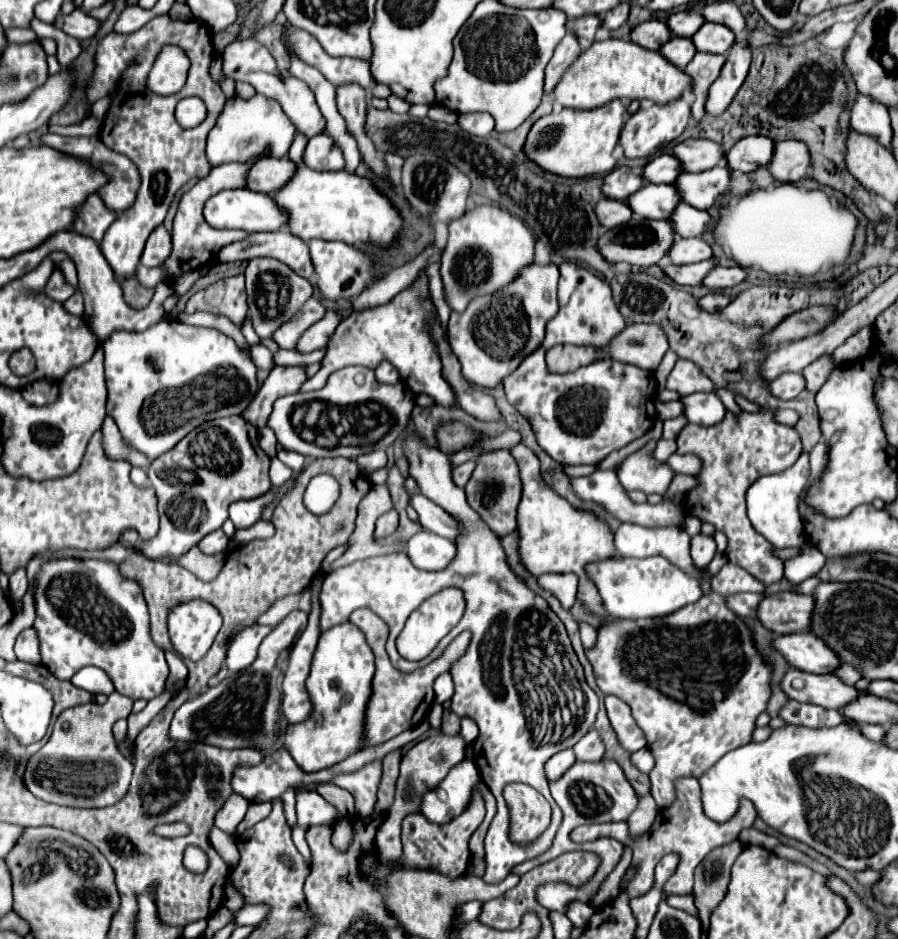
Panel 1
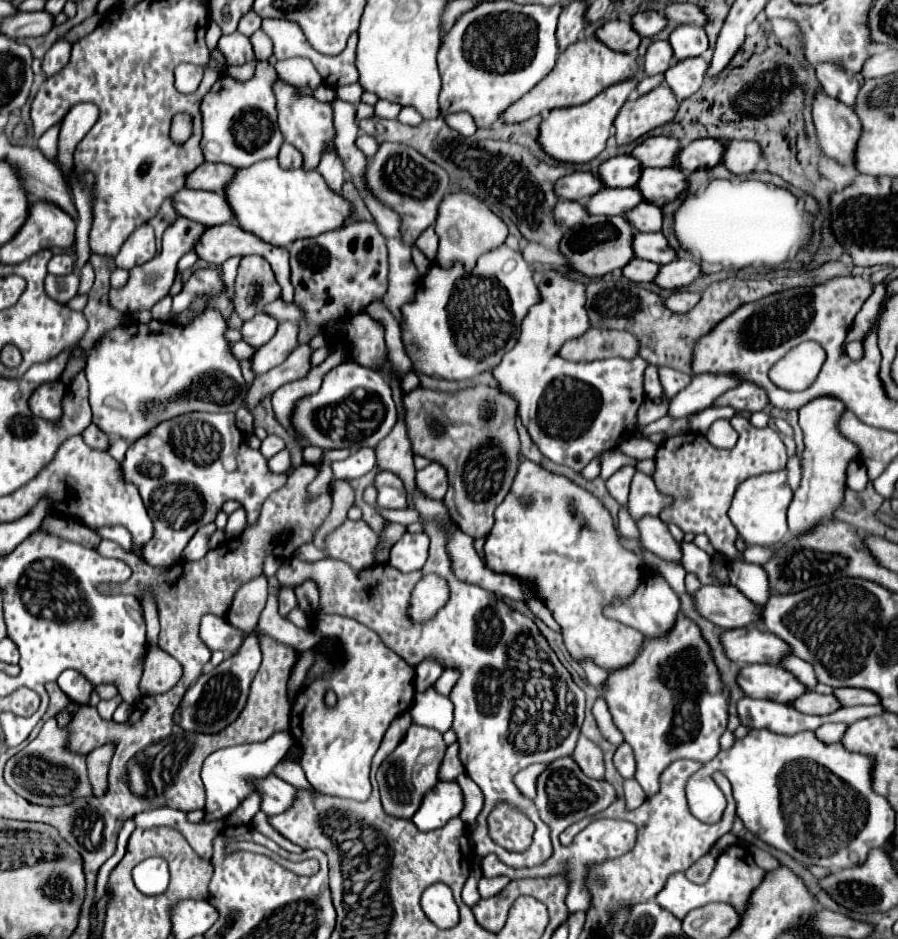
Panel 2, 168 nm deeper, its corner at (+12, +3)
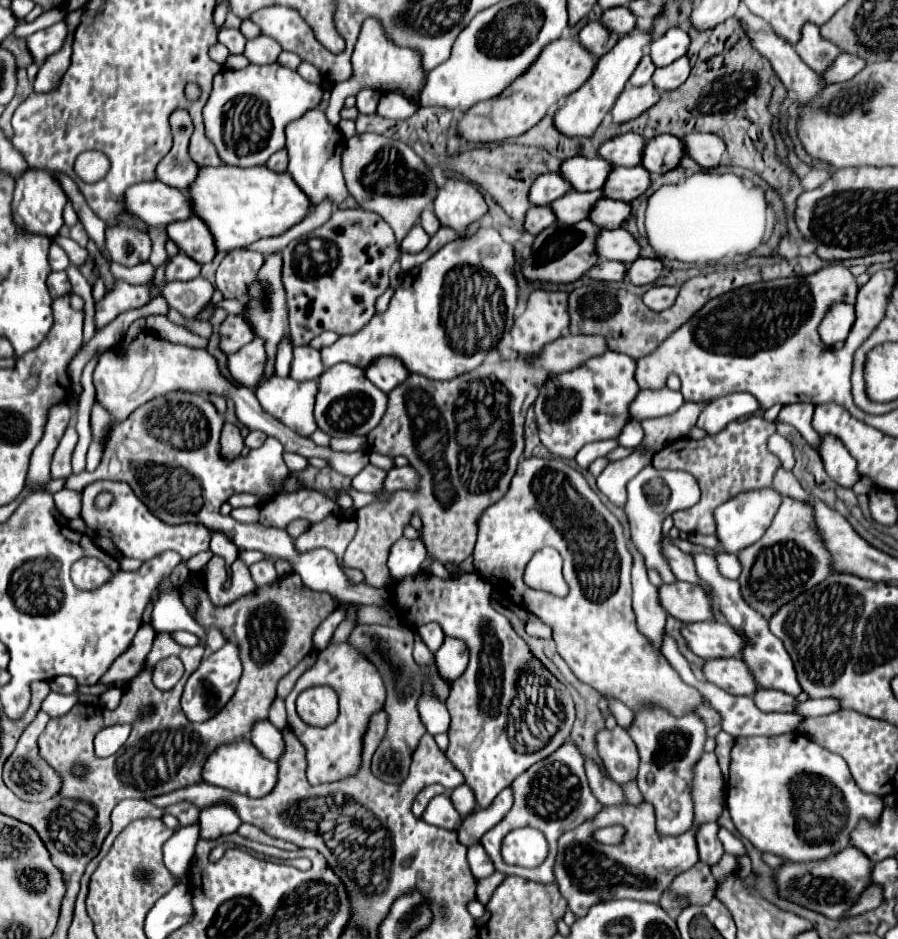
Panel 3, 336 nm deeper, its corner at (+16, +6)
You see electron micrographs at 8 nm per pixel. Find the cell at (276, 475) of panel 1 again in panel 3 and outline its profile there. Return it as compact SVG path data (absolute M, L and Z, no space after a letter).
M284 452L284 462L286 466L292 470L292 472L298 472L298 470L304 470L308 466L308 460L300 454L294 454L294 452Z

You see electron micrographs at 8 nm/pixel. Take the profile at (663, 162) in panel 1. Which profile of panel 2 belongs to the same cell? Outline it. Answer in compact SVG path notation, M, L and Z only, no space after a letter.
M622 155L622 157L612 157L604 161L598 167L596 177L604 187L624 189L624 187L634 187L640 179L640 173L642 173L642 165L634 157Z

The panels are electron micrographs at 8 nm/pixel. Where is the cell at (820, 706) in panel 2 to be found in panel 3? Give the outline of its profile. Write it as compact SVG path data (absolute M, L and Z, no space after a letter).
M780 690L756 692L754 700L758 708L764 708L764 712L794 712L794 708L798 706L796 696L784 694Z

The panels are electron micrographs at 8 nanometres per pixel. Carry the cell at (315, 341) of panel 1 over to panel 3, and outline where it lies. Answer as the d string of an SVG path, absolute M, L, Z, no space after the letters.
M256 338L244 348L240 348L238 352L228 356L228 370L238 384L254 388L264 376L266 360L268 360L268 354L266 354L264 340Z

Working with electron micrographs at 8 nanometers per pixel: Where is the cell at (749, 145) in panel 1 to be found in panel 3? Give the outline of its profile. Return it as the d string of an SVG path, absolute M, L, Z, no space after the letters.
M672 134L656 136L652 138L644 148L644 160L642 166L648 168L652 174L664 174L668 170L674 170L682 156L686 154L684 142Z

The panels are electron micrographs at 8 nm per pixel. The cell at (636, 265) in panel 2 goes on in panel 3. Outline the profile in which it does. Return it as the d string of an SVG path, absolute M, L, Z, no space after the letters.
M600 260L596 268L592 268L588 274L594 280L604 280L604 282L620 282L626 280L628 264L624 262L614 262L614 260Z

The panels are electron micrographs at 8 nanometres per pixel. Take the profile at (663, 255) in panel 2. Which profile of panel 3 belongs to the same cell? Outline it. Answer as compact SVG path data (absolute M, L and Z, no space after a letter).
M616 228L616 230L600 232L600 240L596 242L596 250L600 252L600 258L632 264L634 260L640 258L642 246L628 230Z

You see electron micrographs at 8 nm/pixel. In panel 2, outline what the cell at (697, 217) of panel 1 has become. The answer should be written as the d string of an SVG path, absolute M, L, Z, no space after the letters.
M646 201L640 203L640 207L634 207L632 211L628 211L624 217L632 223L632 229L636 229L636 231L660 231L662 229L662 209L652 203L646 203Z

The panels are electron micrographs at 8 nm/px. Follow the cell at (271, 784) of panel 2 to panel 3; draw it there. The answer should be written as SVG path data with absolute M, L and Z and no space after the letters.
M238 740L236 744L220 746L218 752L212 752L212 756L208 756L202 778L208 784L220 786L236 794L244 794L248 798L262 798L262 796L268 796L278 782L278 764L262 758L254 744Z

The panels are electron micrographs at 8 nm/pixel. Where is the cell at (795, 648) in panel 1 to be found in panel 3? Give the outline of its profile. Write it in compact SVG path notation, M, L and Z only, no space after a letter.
M694 622L682 630L690 650L706 660L738 658L746 646L746 638L726 622Z

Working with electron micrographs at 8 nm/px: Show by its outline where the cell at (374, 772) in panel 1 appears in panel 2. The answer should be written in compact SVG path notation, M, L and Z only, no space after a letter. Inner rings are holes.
M320 613L316 619L316 627L320 629L322 635L332 635L338 637L340 647L342 647L342 665L334 667L332 671L320 675L314 679L310 685L298 691L292 703L292 713L290 713L290 733L302 747L302 757L300 765L306 773L308 783L320 793L326 795L336 795L336 797L348 797L356 801L364 801L370 797L370 761L374 753L380 747L380 741L394 717L404 713L406 709L412 707L414 701L414 667L404 663L392 649L384 647L382 639L356 619L340 617L340 615L326 615ZM334 691L338 695L338 705L334 709L328 709L322 703L322 693Z

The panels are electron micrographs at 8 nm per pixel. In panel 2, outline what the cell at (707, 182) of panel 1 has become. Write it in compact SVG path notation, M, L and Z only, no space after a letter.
M678 167L644 169L636 187L644 195L644 201L662 207L666 201L676 199L686 189L686 175Z

